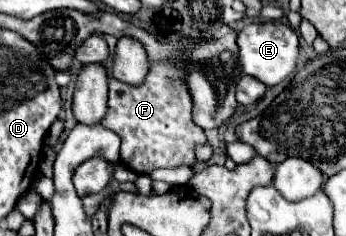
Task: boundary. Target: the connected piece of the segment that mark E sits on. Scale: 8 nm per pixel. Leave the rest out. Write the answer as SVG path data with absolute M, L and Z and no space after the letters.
M249 23L239 31L237 43L239 43L239 61L243 67L243 73L259 79L267 87L281 83L297 67L299 39L297 39L297 33L283 23L263 23L263 25Z

